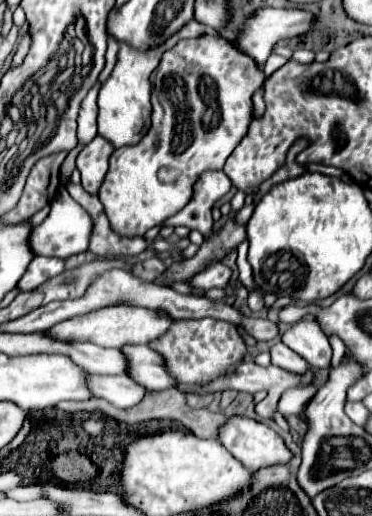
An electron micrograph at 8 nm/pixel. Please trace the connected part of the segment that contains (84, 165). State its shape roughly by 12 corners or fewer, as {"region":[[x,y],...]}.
{"region":[[96,135],[76,159],[82,187],[96,195],[112,145]]}

